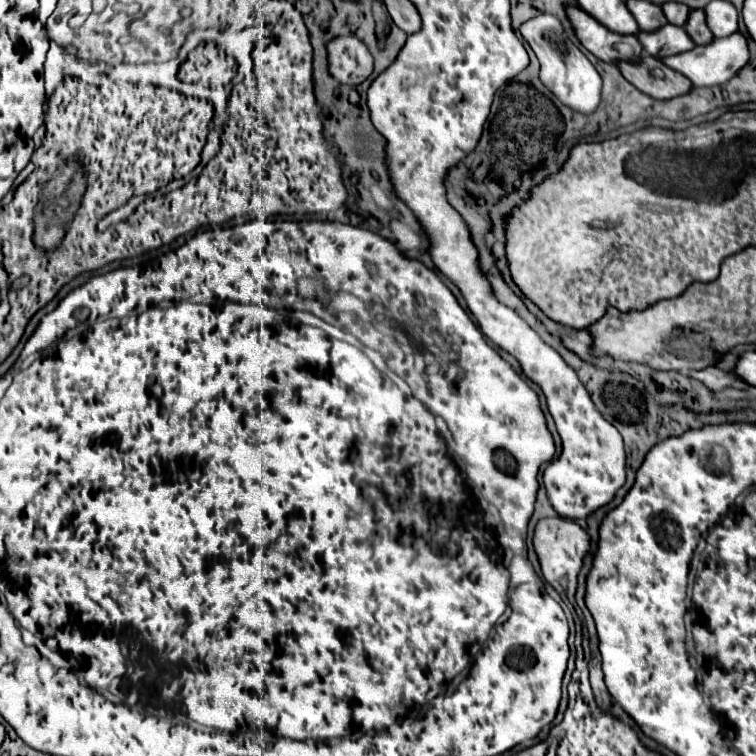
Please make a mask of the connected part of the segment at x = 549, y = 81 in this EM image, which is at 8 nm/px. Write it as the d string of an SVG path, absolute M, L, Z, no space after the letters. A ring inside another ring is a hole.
M538 15L520 27L522 37L528 41L532 51L540 61L540 81L570 109L590 115L600 103L602 77L594 65L584 57L584 53L564 35L562 23L554 15ZM588 85L592 85L592 99L588 99Z

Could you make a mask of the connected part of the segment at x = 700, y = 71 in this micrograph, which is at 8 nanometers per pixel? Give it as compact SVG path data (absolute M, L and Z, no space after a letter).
M734 33L724 39L714 39L710 45L700 45L688 53L680 53L676 57L666 57L662 61L668 67L686 75L694 83L694 87L714 87L714 85L728 83L750 61L750 53L748 53L748 43L746 43L744 35Z

